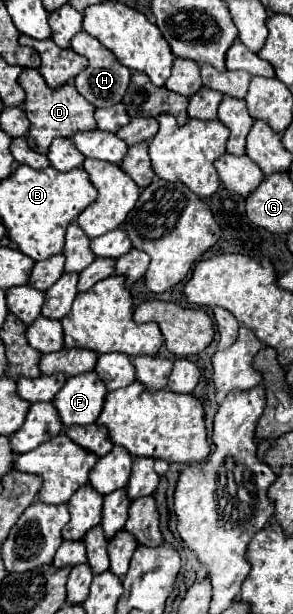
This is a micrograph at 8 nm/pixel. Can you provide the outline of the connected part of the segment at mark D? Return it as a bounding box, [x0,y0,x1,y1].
[19,67,97,153]

